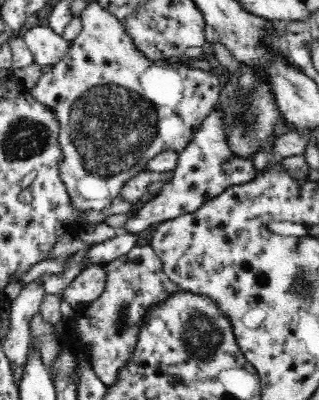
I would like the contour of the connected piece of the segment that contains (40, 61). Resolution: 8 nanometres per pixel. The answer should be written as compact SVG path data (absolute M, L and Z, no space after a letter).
M33 25L22 38L32 53L34 63L41 66L59 63L70 48L69 42L48 26Z

